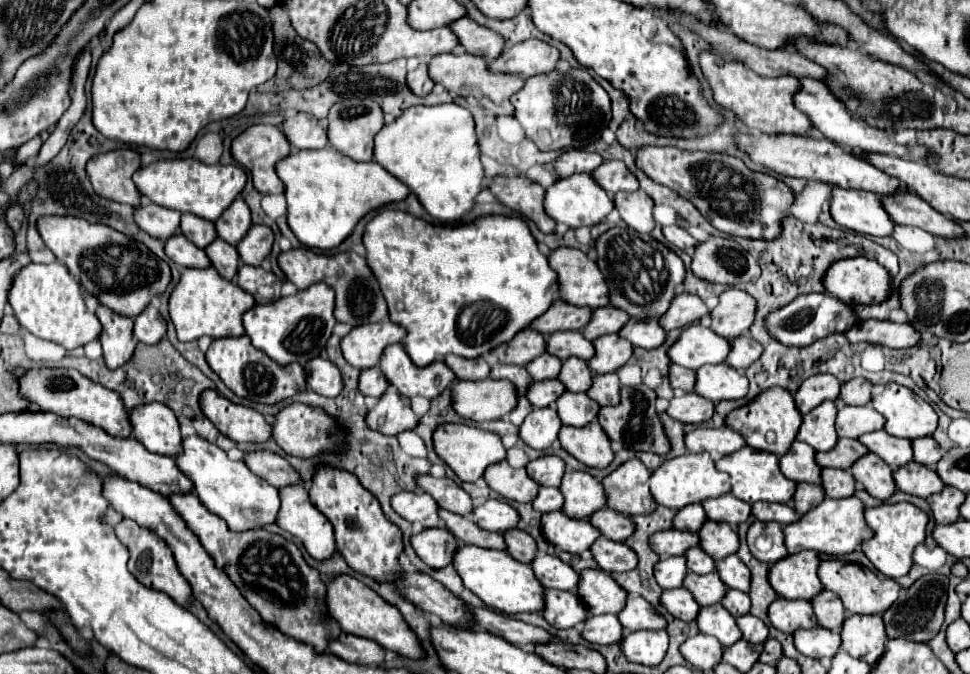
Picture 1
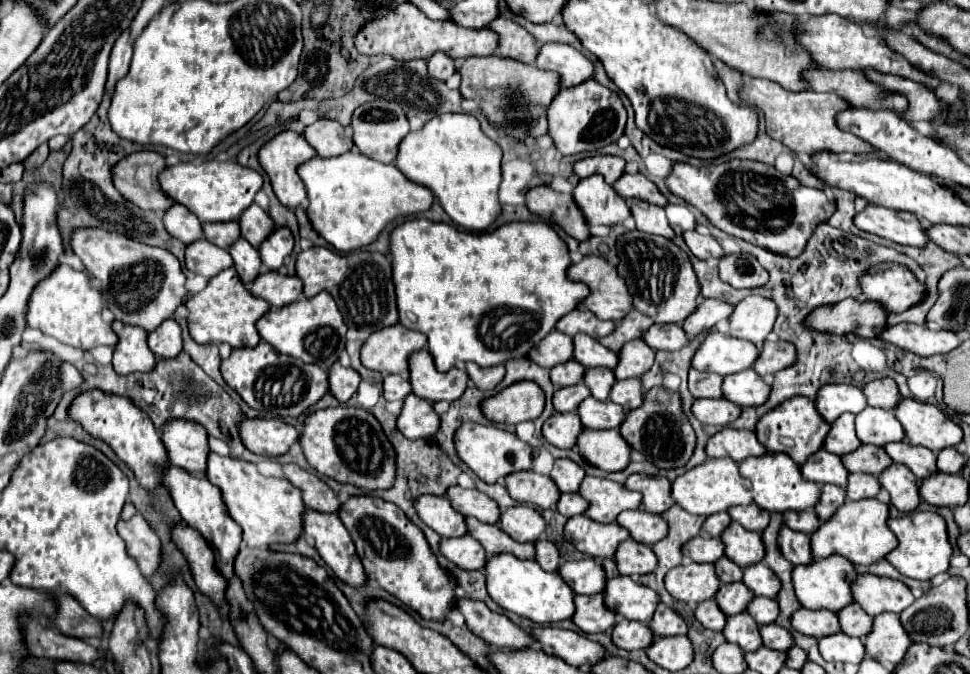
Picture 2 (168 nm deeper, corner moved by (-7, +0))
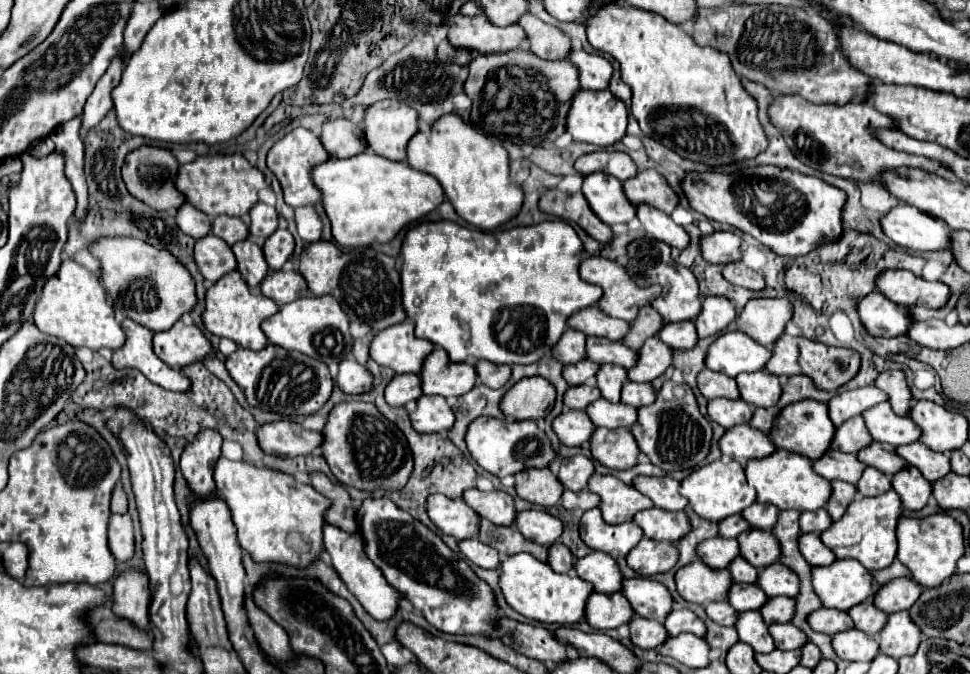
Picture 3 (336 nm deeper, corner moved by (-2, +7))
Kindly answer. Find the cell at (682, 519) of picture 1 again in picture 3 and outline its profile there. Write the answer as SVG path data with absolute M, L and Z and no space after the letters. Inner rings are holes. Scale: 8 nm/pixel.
M732 514L732 518L724 518L724 522L718 522L718 534L722 538L736 538L740 532L748 528L750 524L740 514Z

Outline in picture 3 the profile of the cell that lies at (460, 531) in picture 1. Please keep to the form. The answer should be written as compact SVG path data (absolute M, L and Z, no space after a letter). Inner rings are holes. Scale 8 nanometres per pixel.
M484 518L480 520L478 538L480 538L480 542L498 550L500 558L506 558L506 556L518 554L518 552L528 552L534 558L538 558L540 562L546 562L546 556L548 556L546 546L526 540L518 530L514 530L514 526L496 526Z

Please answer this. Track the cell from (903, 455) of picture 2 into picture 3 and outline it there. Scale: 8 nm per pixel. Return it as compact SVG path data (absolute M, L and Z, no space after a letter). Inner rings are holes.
M912 442L908 446L898 446L896 452L910 464L916 466L928 482L936 482L950 472L950 456L928 450L922 442Z

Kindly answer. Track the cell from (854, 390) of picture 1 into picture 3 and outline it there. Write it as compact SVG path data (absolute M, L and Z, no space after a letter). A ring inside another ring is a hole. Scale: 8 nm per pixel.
M886 370L876 380L874 386L888 394L888 402L898 416L906 416L910 410L910 388L902 370Z

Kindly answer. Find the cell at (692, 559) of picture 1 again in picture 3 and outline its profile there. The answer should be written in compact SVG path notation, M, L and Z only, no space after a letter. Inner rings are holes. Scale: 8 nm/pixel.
M736 556L730 566L728 566L734 582L756 582L758 570L754 566L750 566L742 556Z

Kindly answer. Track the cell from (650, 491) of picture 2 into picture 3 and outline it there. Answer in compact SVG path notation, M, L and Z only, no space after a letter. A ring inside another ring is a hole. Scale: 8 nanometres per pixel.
M636 476L632 486L662 510L678 512L688 504L688 500L678 492L678 482L670 476Z

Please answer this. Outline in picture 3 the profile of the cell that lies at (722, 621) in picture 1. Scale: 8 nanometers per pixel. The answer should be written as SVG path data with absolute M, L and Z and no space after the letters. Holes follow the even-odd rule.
M744 612L740 614L740 618L736 620L736 632L738 638L746 644L752 646L754 652L770 652L774 650L774 642L772 636L768 634L768 628L762 620L762 616L758 612Z

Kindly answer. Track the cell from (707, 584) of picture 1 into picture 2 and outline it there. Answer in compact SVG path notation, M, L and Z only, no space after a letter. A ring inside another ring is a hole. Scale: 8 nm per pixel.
M721 585L721 593L717 593L717 603L721 605L721 611L725 615L737 615L747 609L747 605L753 601L755 593L747 585Z

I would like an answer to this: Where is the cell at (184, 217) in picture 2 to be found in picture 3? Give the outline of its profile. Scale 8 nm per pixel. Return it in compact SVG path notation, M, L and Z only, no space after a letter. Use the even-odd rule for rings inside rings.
M186 202L184 206L178 208L178 212L176 212L176 224L180 226L180 230L184 234L192 236L194 240L206 236L210 232L210 228L212 228L212 220L204 212L196 210L190 202Z

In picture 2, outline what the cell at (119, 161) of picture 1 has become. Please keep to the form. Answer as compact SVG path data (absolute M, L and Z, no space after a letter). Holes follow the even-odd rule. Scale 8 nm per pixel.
M137 151L121 159L113 167L113 183L119 193L141 209L161 209L167 211L175 201L163 193L157 175L165 169L165 157L155 151ZM143 169L151 169L151 179L143 179Z

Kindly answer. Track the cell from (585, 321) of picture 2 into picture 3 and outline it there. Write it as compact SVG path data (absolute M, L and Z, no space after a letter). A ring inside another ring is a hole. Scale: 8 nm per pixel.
M588 306L586 310L578 310L572 318L568 318L568 326L584 332L586 336L602 336L608 340L620 340L628 332L628 322L606 316L598 306Z

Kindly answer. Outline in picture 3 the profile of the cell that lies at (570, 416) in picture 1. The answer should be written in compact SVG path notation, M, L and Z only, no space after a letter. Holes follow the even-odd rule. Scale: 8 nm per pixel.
M598 398L586 408L586 414L592 418L592 424L604 426L604 428L620 428L620 426L632 426L636 422L636 408L628 404L612 404L604 398Z

